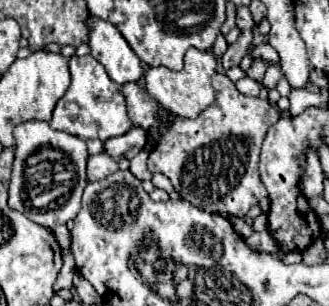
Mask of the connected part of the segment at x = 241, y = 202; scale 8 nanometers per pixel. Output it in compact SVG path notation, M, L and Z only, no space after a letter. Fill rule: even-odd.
M214 74L212 86L216 100L198 118L190 120L168 114L170 124L158 128L160 138L150 152L148 170L168 176L174 190L192 206L210 214L234 214L242 218L260 198L268 196L260 182L258 160L262 140L268 128L278 122L280 112L268 100L240 94L226 74Z

